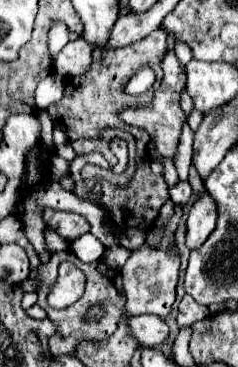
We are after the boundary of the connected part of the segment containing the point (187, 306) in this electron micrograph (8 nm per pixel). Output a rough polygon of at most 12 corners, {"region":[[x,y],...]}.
{"region":[[191,295],[179,303],[179,327],[193,325],[209,315],[209,307]]}

